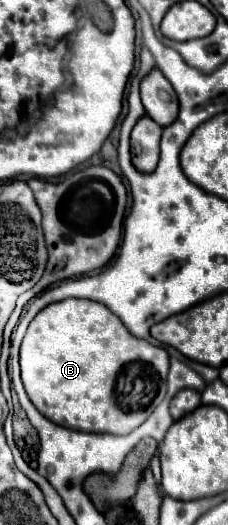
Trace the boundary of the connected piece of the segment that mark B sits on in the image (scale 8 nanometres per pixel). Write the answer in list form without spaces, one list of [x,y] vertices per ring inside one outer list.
[[[79,298],[43,308],[21,344],[21,380],[33,406],[63,428],[129,434],[167,394],[169,354],[135,338],[103,304]]]

